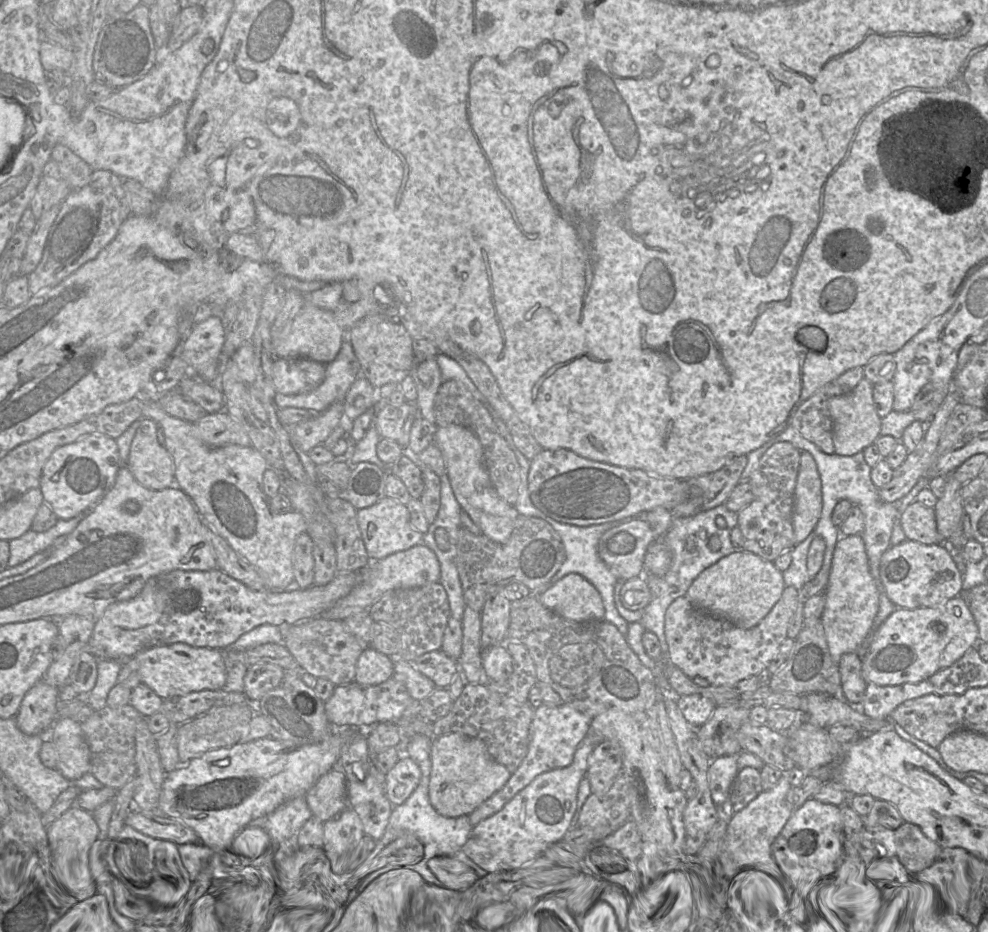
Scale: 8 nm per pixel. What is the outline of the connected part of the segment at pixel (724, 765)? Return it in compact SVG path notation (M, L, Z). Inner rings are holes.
M736 756L713 758L709 767L709 786L712 789L713 802L718 814L723 812L729 802L731 787L738 773Z

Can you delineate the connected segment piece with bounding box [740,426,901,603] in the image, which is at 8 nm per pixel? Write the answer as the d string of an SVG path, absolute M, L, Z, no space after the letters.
M788 426L775 438L746 455L747 464L741 474L740 483L748 482L748 478L757 466L760 458L770 447L780 442L790 442L799 450L809 452L816 461L822 482L822 512L819 521L811 534L816 534L816 537L820 537L825 542L824 562L819 573L799 590L799 603L805 603L811 597L824 593L828 584L834 550L841 538L839 528L833 524L831 516L836 504L843 499L850 501L852 506L859 507L864 515L862 539L865 545L870 573L876 582L879 592L883 591L879 576L880 562L884 553L891 546L890 539L892 531L896 521L899 521L901 513L899 513L898 504L885 503L879 498L879 489L875 487L870 477L872 468L866 463L863 451L851 456L826 454L814 443L802 437L796 429Z

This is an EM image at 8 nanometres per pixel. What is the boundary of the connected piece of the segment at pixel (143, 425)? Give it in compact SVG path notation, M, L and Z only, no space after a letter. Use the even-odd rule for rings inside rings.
M150 418L139 420L141 421L140 426L131 442L126 467L133 477L148 489L163 490L169 488L175 482L175 464L171 454L158 442L158 423Z

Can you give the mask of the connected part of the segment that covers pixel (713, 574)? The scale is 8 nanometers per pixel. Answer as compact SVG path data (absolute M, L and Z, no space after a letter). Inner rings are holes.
M743 550L721 558L692 582L686 600L696 609L750 629L759 624L780 600L786 588L783 572L773 562Z

